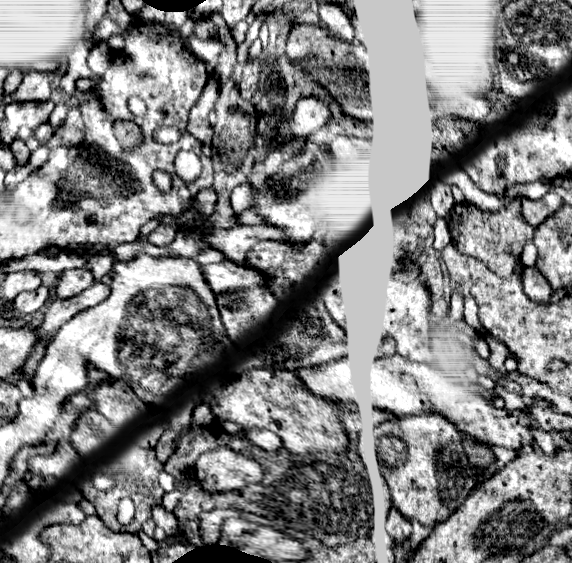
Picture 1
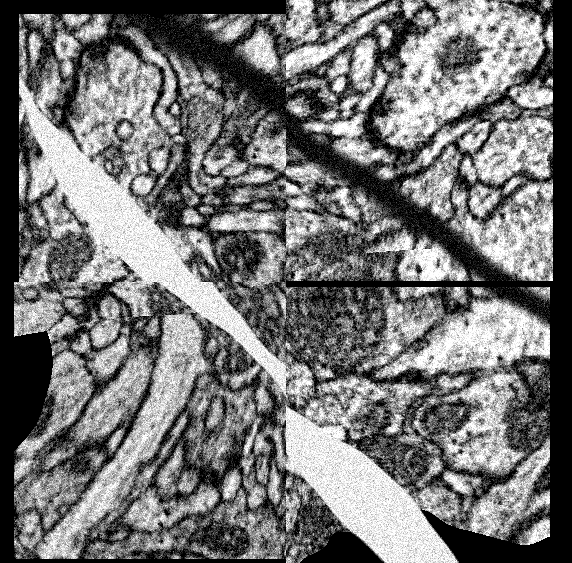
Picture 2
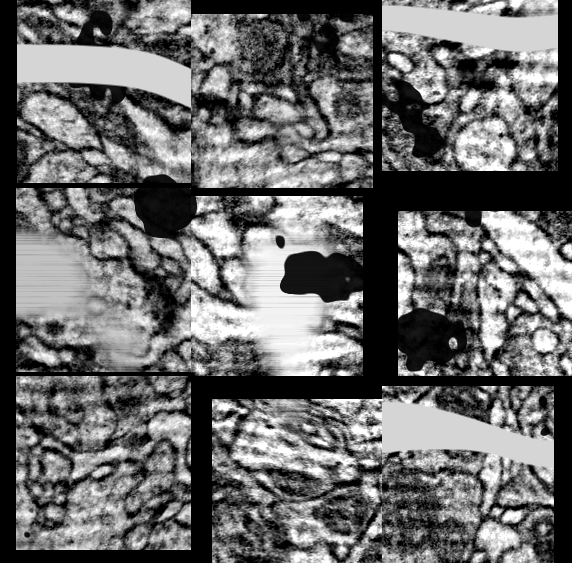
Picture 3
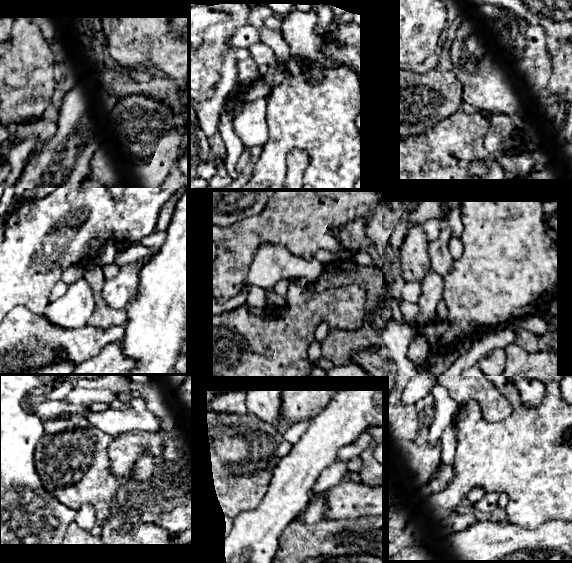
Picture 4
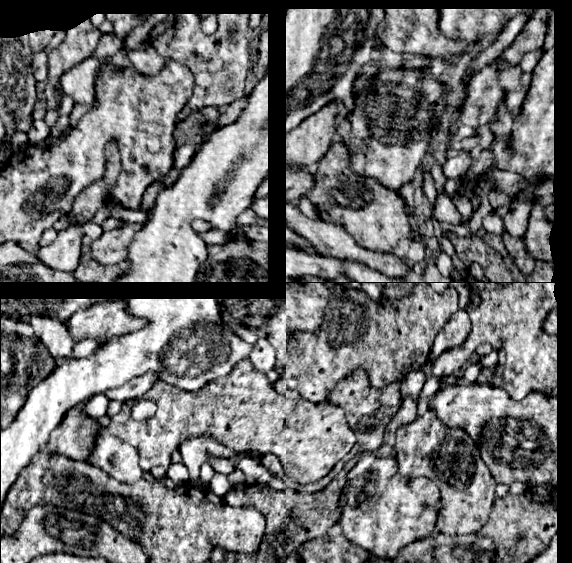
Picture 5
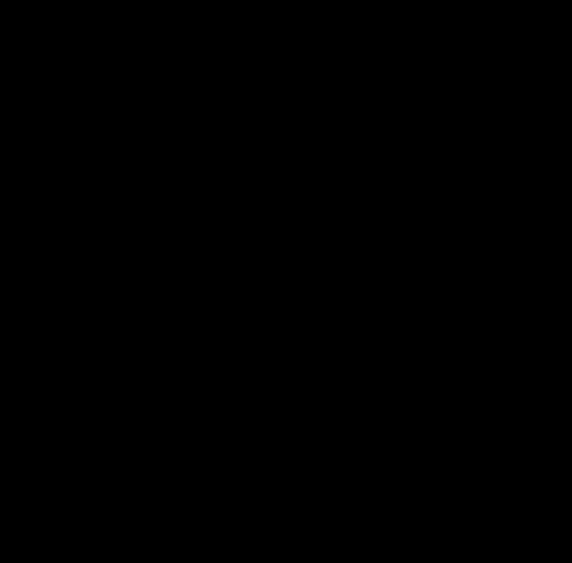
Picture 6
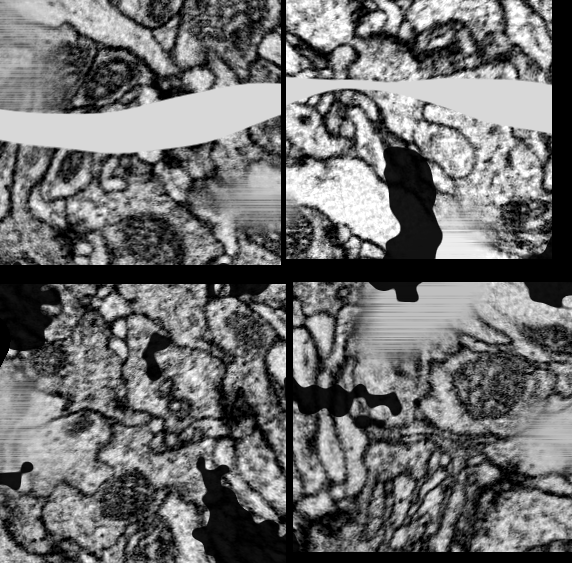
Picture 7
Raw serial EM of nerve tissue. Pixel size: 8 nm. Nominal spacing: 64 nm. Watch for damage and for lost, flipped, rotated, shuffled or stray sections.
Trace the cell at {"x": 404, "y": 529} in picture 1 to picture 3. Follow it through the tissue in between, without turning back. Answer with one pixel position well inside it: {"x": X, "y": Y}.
{"x": 222, "y": 430}

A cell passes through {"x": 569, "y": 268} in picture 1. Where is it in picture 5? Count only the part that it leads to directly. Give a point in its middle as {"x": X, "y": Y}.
{"x": 544, "y": 240}

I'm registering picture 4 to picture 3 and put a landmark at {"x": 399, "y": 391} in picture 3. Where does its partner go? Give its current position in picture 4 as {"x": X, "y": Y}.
{"x": 59, "y": 524}

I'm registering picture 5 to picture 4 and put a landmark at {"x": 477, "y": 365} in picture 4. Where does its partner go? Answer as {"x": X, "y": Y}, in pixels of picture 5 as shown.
{"x": 500, "y": 221}

